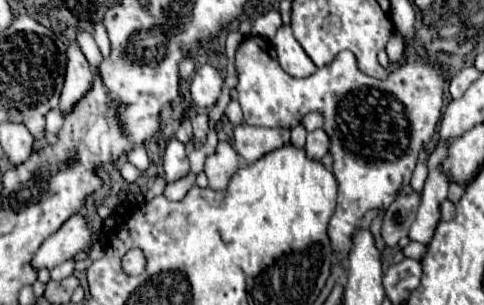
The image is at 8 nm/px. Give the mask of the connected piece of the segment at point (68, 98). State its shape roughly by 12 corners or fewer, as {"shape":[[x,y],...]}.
{"shape":[[75,40],[67,44],[61,112],[91,88],[93,70]]}

